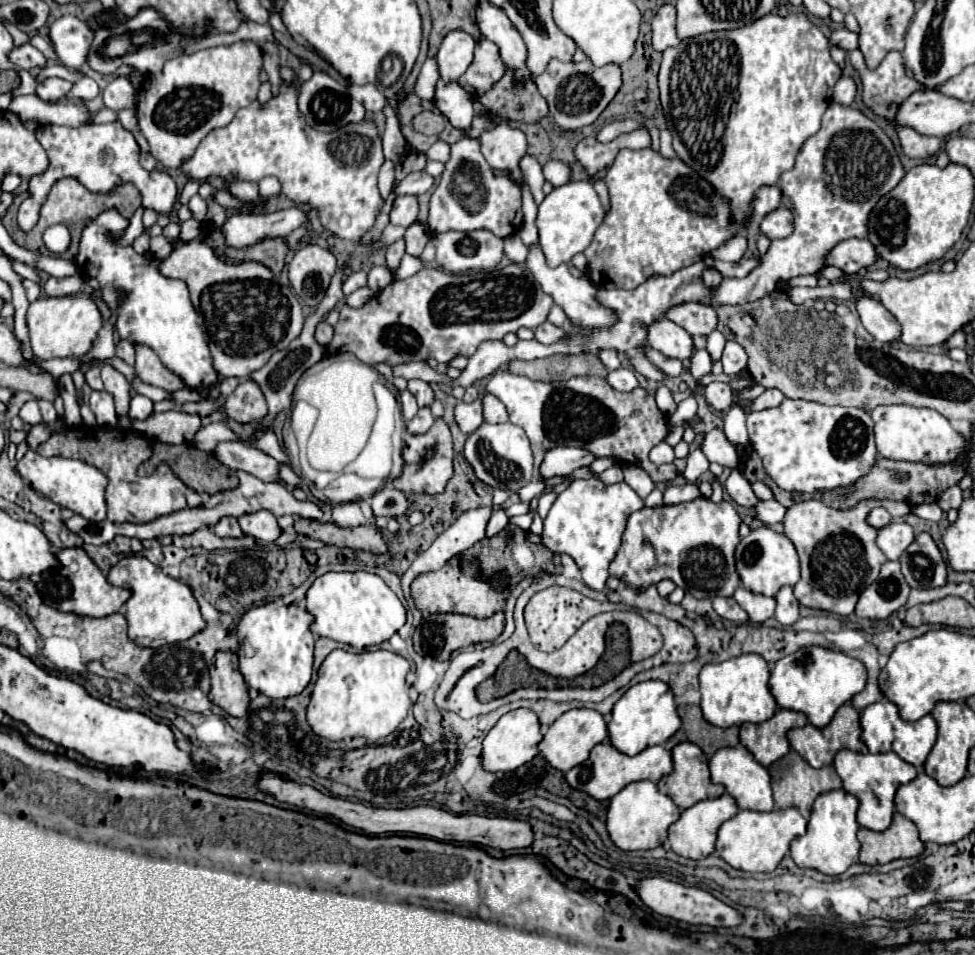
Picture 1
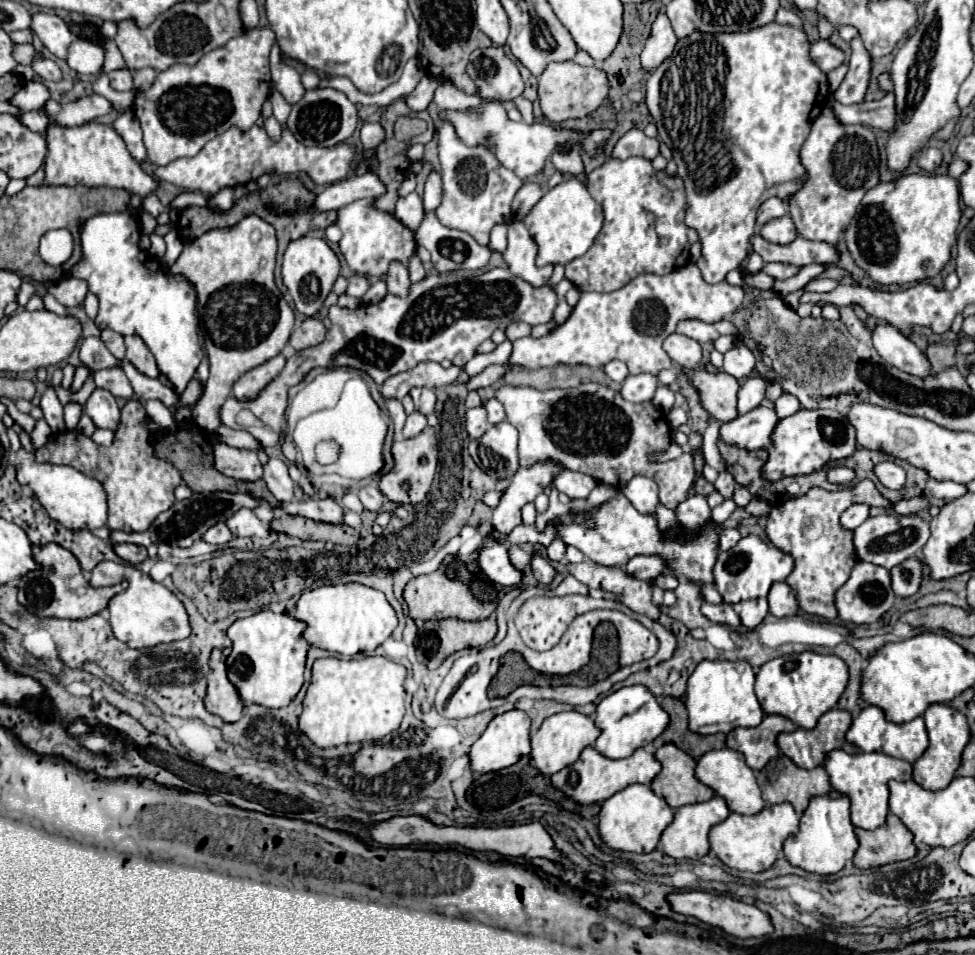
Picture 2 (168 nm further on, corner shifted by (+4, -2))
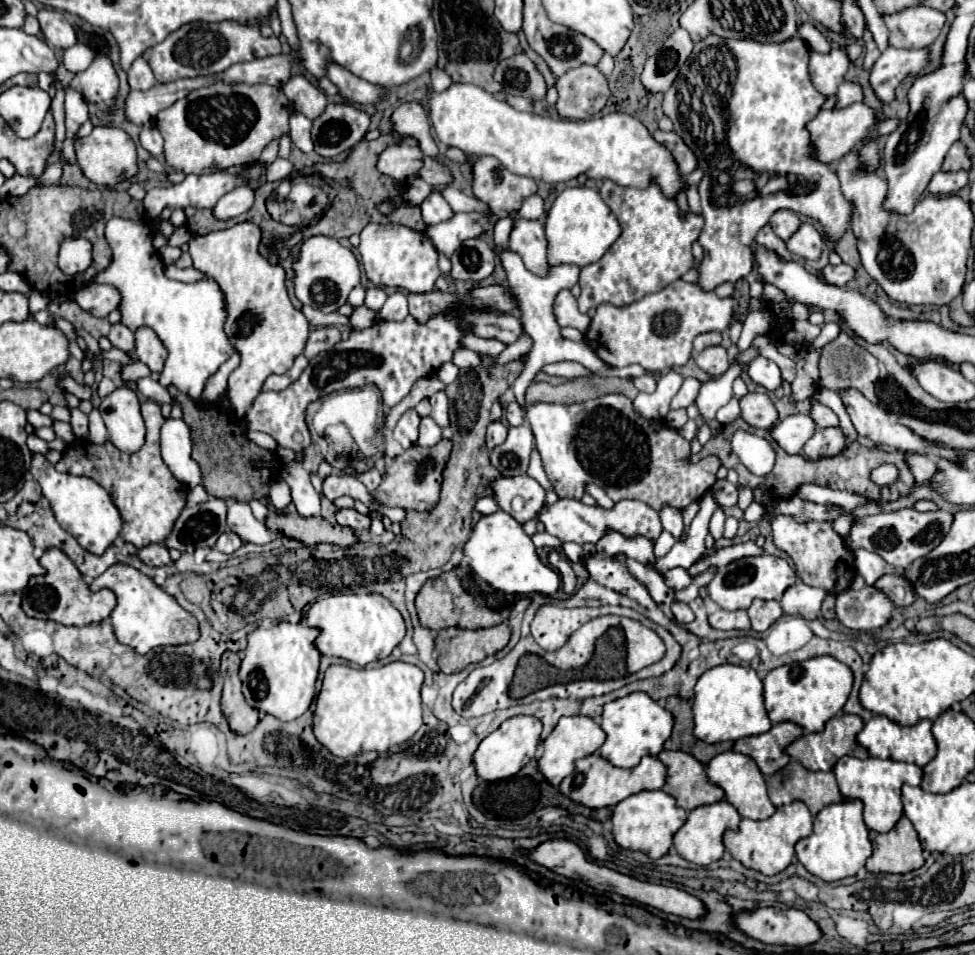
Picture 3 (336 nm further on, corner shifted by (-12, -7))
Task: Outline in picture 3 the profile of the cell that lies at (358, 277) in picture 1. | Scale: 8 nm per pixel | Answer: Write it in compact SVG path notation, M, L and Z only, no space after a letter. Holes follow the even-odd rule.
M370 287L370 289L366 289L366 301L364 301L364 305L370 307L370 309L374 309L374 311L378 311L378 309L384 305L386 297L388 297L388 295L386 295L384 289L380 289L380 287Z

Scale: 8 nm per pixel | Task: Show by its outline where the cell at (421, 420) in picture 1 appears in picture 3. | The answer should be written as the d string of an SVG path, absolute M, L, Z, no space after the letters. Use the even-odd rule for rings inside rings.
M424 417L420 423L420 437L418 437L418 445L422 447L432 447L442 439L442 429L436 425L436 421L432 417Z

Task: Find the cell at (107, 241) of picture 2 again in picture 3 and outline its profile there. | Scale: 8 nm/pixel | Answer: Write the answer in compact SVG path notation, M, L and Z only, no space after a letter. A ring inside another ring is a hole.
M114 217L106 223L106 241L112 249L112 263L100 271L94 281L116 287L122 295L122 325L130 331L150 327L168 349L168 361L158 377L160 385L174 385L190 399L200 403L206 379L234 353L224 333L224 295L216 281L182 283L164 275L160 253L152 245L154 229L148 221L130 221Z

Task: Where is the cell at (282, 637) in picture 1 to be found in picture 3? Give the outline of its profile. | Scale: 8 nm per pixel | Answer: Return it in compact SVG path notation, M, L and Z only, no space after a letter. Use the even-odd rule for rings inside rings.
M280 621L272 627L256 627L248 633L248 647L240 665L242 693L250 707L262 709L282 721L300 717L312 703L316 693L316 677L320 651L314 645L318 629L304 623Z

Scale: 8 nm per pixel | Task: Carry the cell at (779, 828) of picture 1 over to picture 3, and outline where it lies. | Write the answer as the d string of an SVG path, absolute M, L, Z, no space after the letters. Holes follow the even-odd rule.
M794 801L790 805L778 807L778 811L764 819L764 821L752 821L752 819L742 819L740 827L736 831L728 829L724 833L724 847L732 853L734 859L738 859L744 867L754 869L762 875L776 875L784 871L794 857L794 845L808 837L812 833L812 815L808 807L802 801Z

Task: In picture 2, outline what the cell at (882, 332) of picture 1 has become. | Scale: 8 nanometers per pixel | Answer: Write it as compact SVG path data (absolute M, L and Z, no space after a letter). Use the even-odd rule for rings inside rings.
M892 324L876 326L872 338L874 338L874 348L888 364L900 368L902 372L908 372L910 376L920 376L920 378L932 376L934 368L928 356Z

